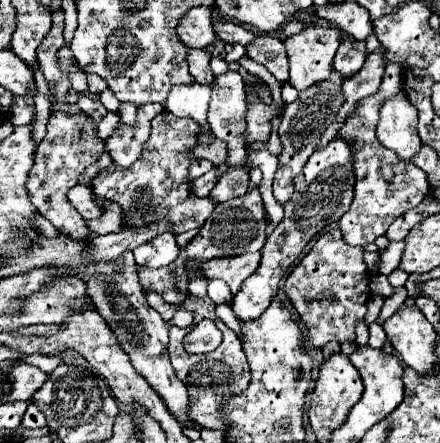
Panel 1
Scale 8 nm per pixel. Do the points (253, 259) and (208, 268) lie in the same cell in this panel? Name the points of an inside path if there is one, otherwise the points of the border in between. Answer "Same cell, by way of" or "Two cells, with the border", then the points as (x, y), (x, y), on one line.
Same cell, by way of (238, 264)

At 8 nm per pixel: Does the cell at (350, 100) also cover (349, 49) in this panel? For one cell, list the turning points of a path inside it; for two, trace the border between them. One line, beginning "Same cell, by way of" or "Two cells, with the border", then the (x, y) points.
Two cells, with the border (346, 78), (352, 77), (355, 73), (358, 73), (363, 68), (365, 59), (367, 58), (368, 54)

